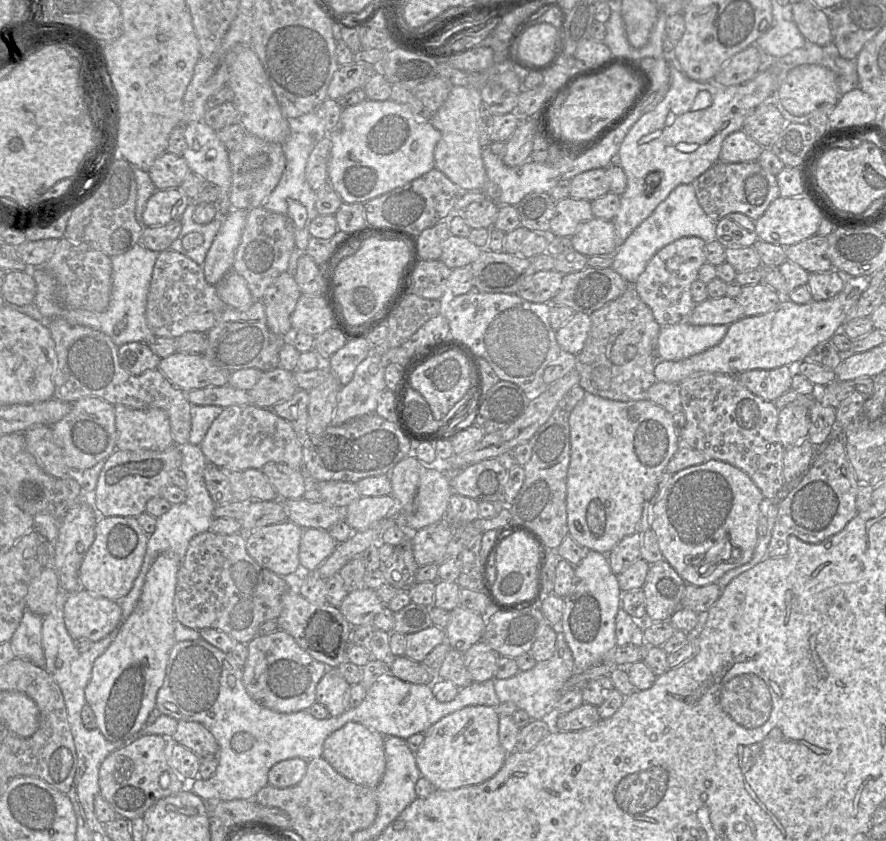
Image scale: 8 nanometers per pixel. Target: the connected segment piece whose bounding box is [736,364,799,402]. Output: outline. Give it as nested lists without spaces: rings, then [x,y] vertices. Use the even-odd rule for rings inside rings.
[[[784,365],[770,370],[749,370],[737,374],[736,377],[751,393],[765,401],[774,402],[791,389],[792,378],[799,373],[797,365]]]

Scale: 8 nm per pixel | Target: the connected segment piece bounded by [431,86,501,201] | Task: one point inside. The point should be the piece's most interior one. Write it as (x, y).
(458, 155)

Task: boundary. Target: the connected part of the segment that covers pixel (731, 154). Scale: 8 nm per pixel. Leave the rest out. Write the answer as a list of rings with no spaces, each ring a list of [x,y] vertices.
[[[743,130],[733,132],[722,143],[718,162],[741,163],[757,161],[763,147]]]

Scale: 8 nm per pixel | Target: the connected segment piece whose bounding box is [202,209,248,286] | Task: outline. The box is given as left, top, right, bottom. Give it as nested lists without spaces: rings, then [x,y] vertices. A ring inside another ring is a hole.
[[[231,209],[224,215],[221,228],[214,238],[202,266],[208,283],[217,286],[221,279],[233,269],[247,213],[247,210]]]

